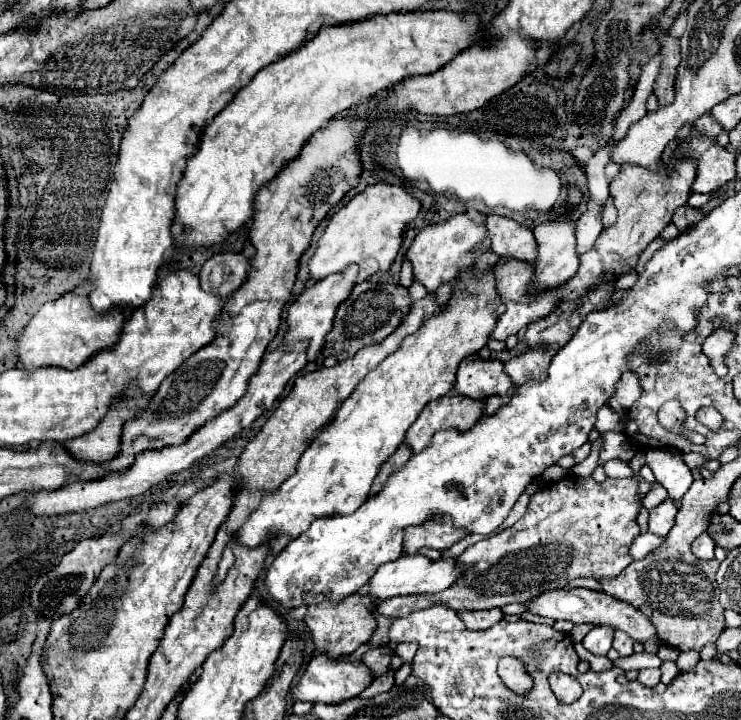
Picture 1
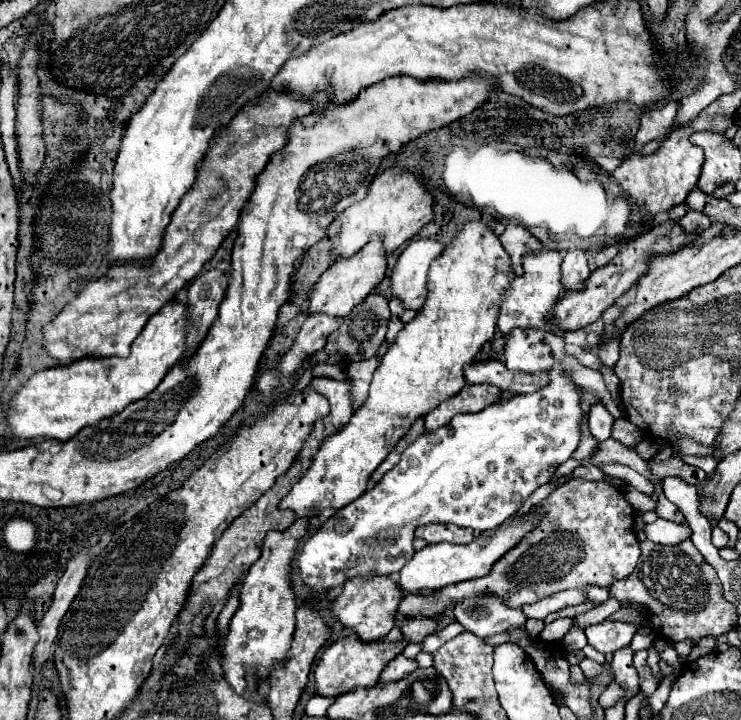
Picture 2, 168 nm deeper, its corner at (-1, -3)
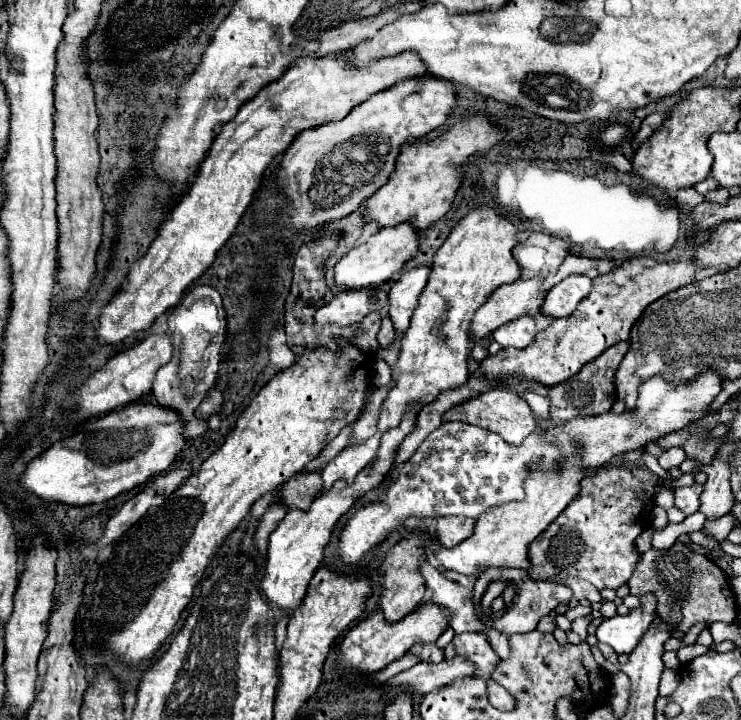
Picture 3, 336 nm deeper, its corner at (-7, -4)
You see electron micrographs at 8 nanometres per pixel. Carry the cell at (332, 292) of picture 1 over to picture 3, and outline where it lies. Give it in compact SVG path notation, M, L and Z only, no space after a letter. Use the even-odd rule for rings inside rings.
M398 224L392 228L382 228L370 240L358 248L352 248L336 266L334 266L334 286L338 292L378 288L386 284L394 270L398 272L406 260L410 260L418 250L418 236L410 224Z

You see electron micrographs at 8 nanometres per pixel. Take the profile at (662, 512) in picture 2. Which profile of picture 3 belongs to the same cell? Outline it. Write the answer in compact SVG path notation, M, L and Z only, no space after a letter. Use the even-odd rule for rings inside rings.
M700 484L674 490L674 506L682 510L686 516L694 514L700 508Z

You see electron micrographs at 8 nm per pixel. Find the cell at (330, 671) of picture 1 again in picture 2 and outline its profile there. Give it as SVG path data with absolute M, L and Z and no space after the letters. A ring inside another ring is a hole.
M348 635L338 639L336 643L332 643L320 657L316 669L314 669L314 677L316 677L316 691L318 695L324 697L338 697L342 693L352 691L354 687L374 687L378 683L380 671L396 657L404 651L404 647L408 645L406 639L388 643L388 641L374 641L374 643L364 643L362 639L356 639L356 635Z

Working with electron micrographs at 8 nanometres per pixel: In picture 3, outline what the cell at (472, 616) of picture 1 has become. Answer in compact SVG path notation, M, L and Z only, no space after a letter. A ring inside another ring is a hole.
M494 568L490 572L486 572L486 576L478 578L476 584L474 584L474 606L476 606L476 614L478 618L484 622L484 626L492 628L492 630L498 630L506 636L512 636L512 634L524 634L524 632L532 632L538 624L538 620L546 614L550 614L556 606L564 604L564 602L570 602L572 600L572 590L568 586L562 586L562 584L554 584L554 582L542 582L542 580L526 580L526 570L518 570L518 568ZM492 582L506 582L506 584L514 584L516 588L516 596L514 600L506 606L506 610L502 614L488 614L488 612L480 612L480 600L488 588L488 584Z

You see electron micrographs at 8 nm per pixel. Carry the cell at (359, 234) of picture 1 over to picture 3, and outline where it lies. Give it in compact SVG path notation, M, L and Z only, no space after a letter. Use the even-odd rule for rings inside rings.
M476 114L468 120L454 124L454 128L450 132L436 138L434 142L418 140L414 144L404 144L402 152L396 160L396 170L392 172L388 182L380 188L380 192L376 192L360 208L362 218L366 222L376 222L378 228L410 222L418 232L428 230L452 206L452 200L460 186L460 176L462 176L460 164L470 154L492 148L500 138L502 138L500 130L496 126L492 126L484 118L484 114Z

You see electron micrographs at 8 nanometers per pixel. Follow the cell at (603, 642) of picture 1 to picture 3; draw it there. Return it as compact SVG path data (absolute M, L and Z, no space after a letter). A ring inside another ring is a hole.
M642 596L642 606L630 610L626 616L606 618L598 630L598 642L604 642L616 650L616 654L632 654L638 646L638 640L644 636L646 628L650 628L656 616L656 600L654 596Z

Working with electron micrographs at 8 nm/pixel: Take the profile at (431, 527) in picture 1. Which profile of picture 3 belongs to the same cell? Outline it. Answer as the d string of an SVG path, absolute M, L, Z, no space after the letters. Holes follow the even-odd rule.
M458 516L436 518L434 536L436 536L436 540L442 546L452 548L454 544L460 544L462 540L466 540L468 536L472 536L474 524L476 524L474 520L466 520L466 518L458 518Z

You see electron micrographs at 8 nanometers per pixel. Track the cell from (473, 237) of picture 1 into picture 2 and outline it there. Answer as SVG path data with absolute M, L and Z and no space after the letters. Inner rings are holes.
M414 239L402 251L402 255L398 257L398 263L396 263L396 267L392 269L392 275L390 275L390 289L392 289L392 295L402 301L404 309L414 309L414 311L422 309L424 299L426 299L426 275L428 275L428 267L430 267L430 263L442 251L444 251L444 245L438 243L438 241L432 241L432 239Z

